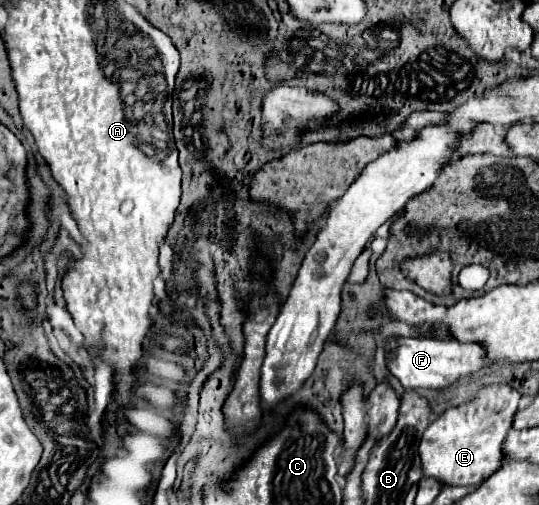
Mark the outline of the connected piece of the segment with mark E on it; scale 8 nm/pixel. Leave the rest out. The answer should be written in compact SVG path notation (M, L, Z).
M489 385L479 391L475 401L447 409L425 431L419 455L423 461L423 473L441 479L448 486L467 486L481 483L491 477L503 463L503 441L513 425L521 393L509 385Z

